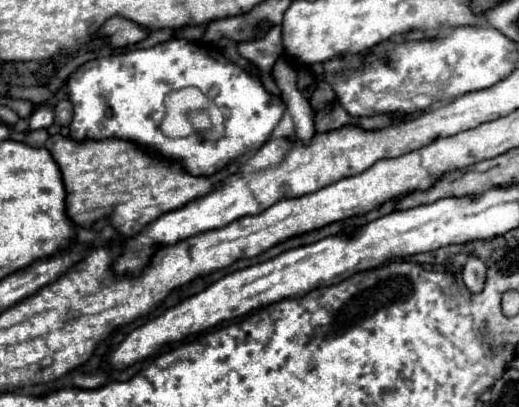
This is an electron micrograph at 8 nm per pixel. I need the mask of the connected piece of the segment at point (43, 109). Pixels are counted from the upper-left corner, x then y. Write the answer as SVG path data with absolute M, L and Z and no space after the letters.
M39 106L35 112L33 112L33 116L31 116L31 120L29 120L29 128L31 130L39 130L39 128L49 128L51 124L53 124L53 120L55 120L55 112L53 112L53 106Z

